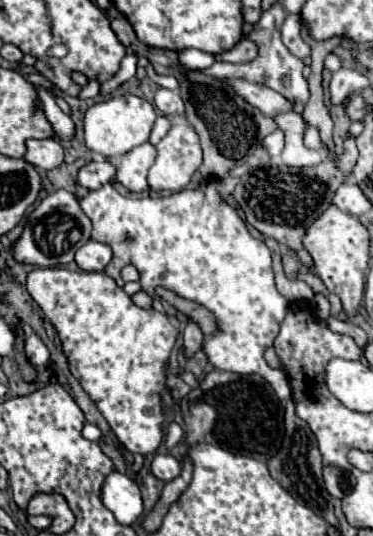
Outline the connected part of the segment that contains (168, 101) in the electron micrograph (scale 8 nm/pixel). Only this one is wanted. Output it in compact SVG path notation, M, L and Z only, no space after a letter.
M163 87L155 93L155 107L167 117L171 117L171 115L185 115L185 103L179 97L179 93L163 89Z

